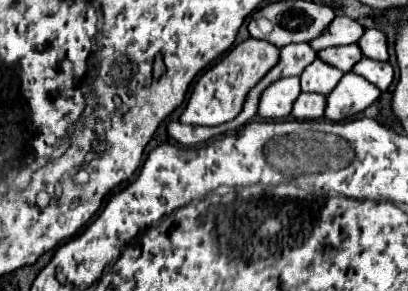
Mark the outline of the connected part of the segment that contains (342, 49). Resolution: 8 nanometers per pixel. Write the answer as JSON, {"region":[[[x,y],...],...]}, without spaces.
{"region":[[[358,44],[352,46],[338,46],[338,48],[326,48],[322,52],[318,52],[318,58],[322,58],[326,64],[342,70],[342,72],[350,72],[352,66],[356,62],[360,62],[362,58],[362,50]]]}

